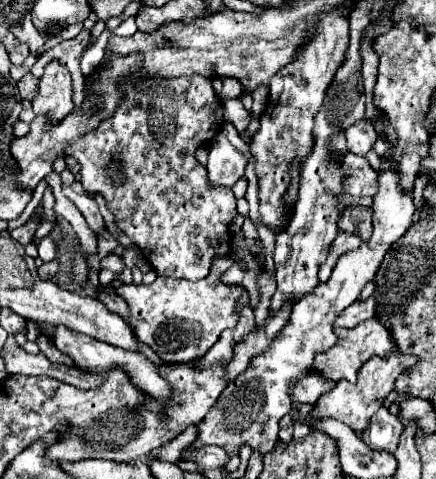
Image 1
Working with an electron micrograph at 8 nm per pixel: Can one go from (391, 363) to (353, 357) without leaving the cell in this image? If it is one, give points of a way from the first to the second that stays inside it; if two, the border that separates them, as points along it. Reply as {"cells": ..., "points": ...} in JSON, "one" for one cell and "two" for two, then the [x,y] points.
{"cells":"two","points":[[335,383],[341,381],[355,383],[357,373],[365,361],[368,361],[372,356],[385,356],[395,351]]}

